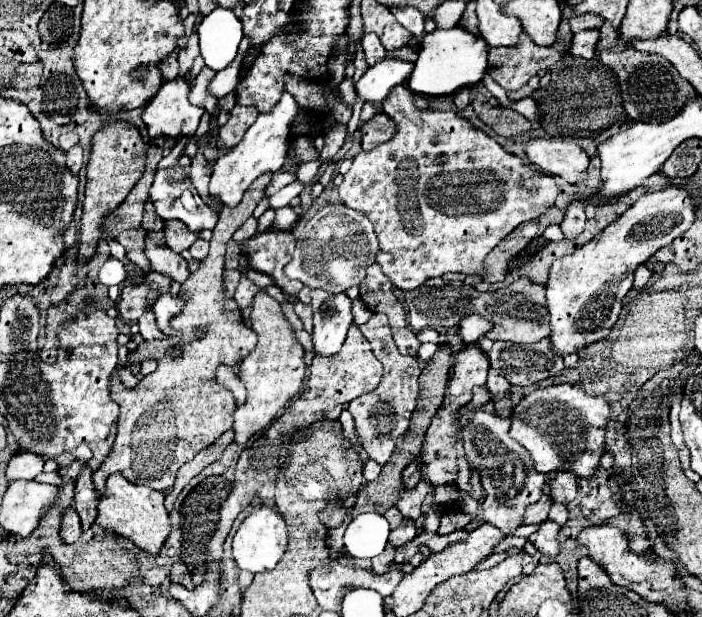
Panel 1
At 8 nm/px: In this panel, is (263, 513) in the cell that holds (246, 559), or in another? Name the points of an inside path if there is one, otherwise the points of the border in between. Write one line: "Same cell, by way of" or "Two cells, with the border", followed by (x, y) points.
Same cell, by way of (252, 536)

